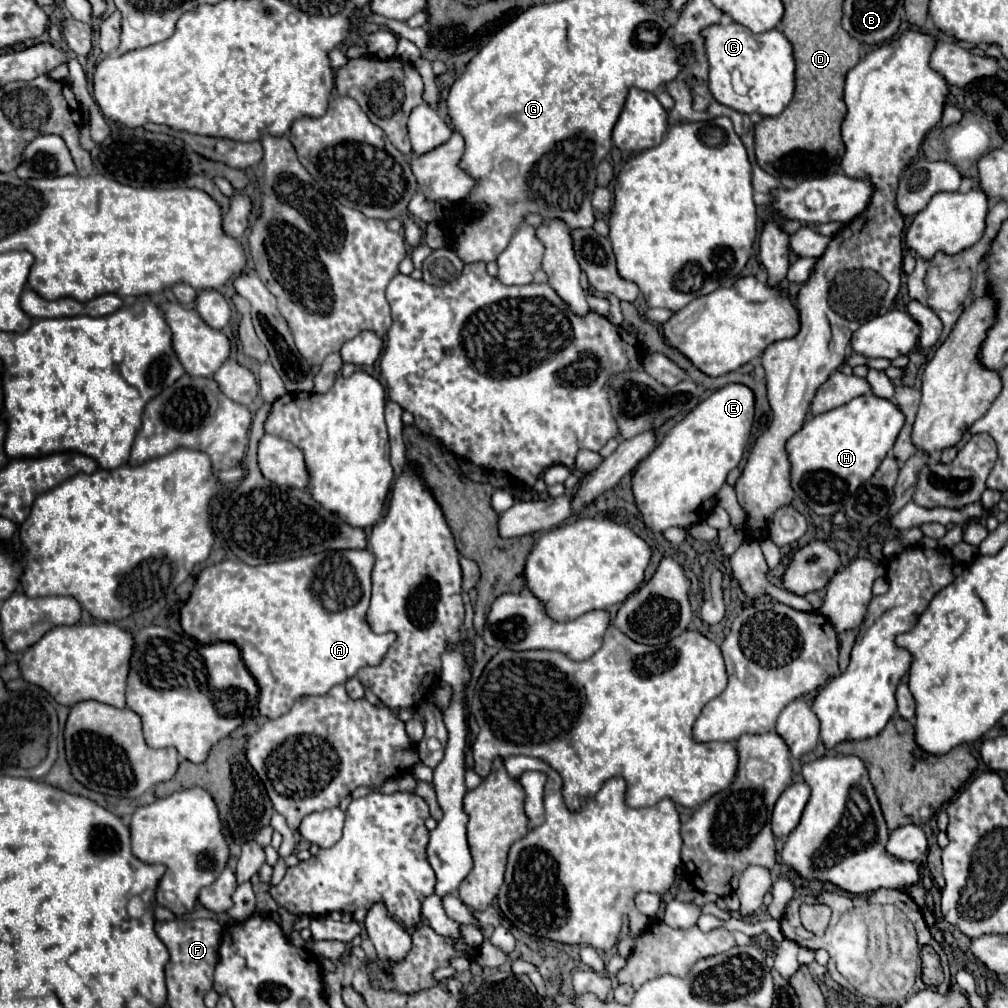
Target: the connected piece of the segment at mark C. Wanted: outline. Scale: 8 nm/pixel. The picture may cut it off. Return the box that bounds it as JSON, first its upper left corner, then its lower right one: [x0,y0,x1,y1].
[704,22,796,118]

